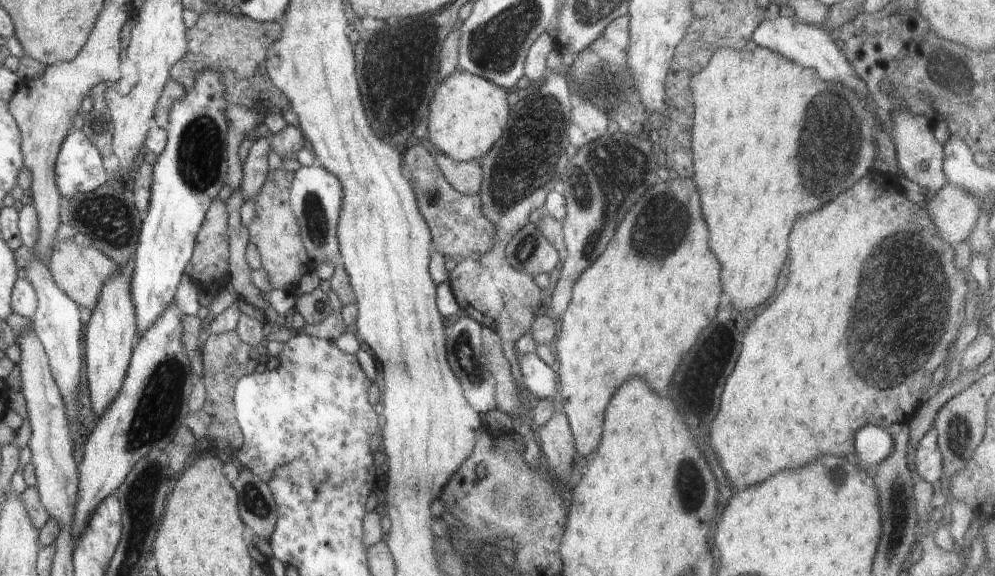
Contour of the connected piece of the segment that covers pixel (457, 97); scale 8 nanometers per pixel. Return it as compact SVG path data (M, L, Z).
M457 70L444 78L429 106L428 134L430 142L440 153L457 161L474 161L485 154L498 142L508 122L509 91L479 76Z

